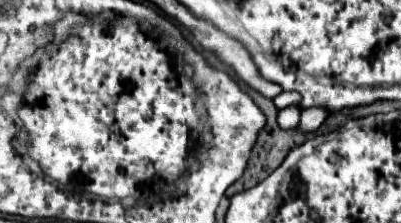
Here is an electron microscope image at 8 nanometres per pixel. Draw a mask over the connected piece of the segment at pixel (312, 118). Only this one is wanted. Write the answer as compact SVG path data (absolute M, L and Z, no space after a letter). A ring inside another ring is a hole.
M321 107L303 109L303 113L301 113L301 121L299 121L297 129L303 131L303 133L305 133L305 131L307 131L307 133L317 131L319 125L325 121L325 117L327 117L327 109L321 109Z

